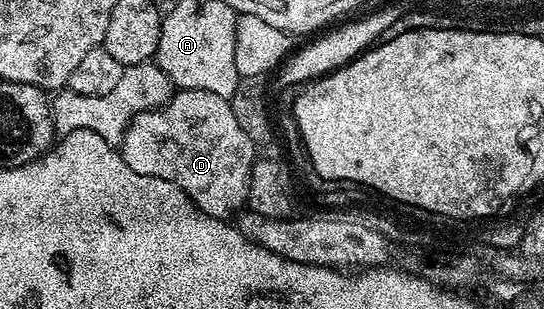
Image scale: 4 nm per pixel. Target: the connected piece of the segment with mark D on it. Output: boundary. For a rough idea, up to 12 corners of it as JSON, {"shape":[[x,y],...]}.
{"shape":[[178,89],[135,115],[132,171],[209,217],[247,204],[256,142],[229,100]]}

